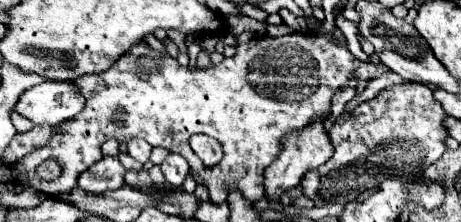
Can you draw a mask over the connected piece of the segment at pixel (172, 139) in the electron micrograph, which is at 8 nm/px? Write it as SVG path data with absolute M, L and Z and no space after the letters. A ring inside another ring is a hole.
M288 33L282 37L252 37L248 43L236 47L236 55L224 59L220 65L210 65L208 69L190 69L180 67L170 55L162 57L160 53L152 51L148 45L136 45L132 51L122 55L114 67L98 75L84 75L76 79L80 93L86 97L86 107L74 119L58 125L58 135L54 135L44 147L28 153L20 163L16 163L18 181L26 187L34 187L46 195L58 195L60 191L72 191L80 173L88 171L94 163L102 159L100 145L114 137L116 141L128 141L132 137L148 141L152 147L164 147L170 153L182 155L190 165L190 175L196 179L198 185L206 185L210 189L210 201L223 203L232 189L238 189L248 201L260 201L264 197L262 179L264 169L280 155L282 141L292 135L300 133L312 123L326 119L332 111L332 97L346 85L348 81L356 79L370 81L376 79L390 69L382 63L360 61L356 59L346 45L346 37L336 35L314 35L314 33ZM194 133L206 133L220 141L224 149L224 157L220 163L206 167L200 157L190 149L190 137ZM56 159L62 167L62 177L58 183L42 183L34 177L34 169L46 161Z

